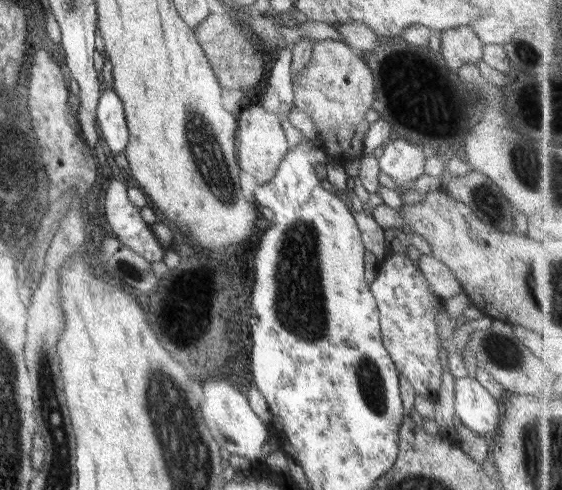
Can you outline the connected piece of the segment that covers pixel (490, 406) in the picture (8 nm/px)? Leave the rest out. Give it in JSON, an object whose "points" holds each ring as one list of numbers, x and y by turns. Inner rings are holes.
{"points":[[455,378,455,410,463,425,479,436,499,427,499,404,475,378]]}

